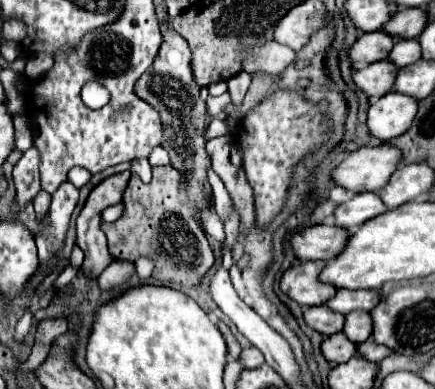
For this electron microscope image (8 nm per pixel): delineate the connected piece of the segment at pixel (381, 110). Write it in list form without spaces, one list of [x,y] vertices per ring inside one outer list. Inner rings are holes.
[[[386,93],[368,109],[368,129],[370,133],[388,143],[394,137],[400,137],[412,125],[412,119],[418,111],[418,101],[400,93]]]

